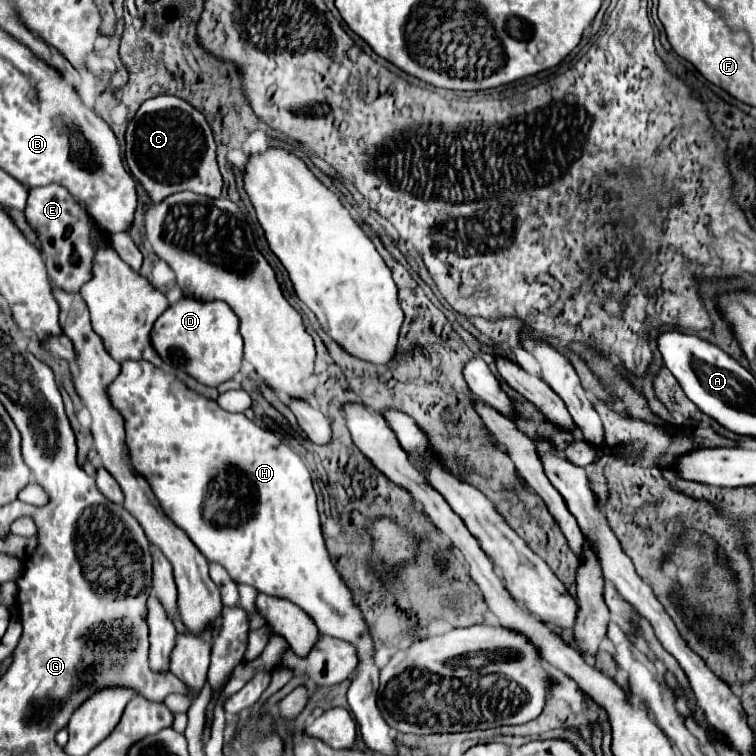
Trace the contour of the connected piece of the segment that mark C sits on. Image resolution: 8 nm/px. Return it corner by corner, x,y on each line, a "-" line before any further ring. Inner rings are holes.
173,95
147,99
127,127
127,165
153,203
177,191
219,197
223,179
215,159
215,141
205,117
187,101

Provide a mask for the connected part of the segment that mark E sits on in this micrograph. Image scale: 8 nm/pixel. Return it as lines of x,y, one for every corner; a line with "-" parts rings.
57,183
29,189
27,207
23,213
31,229
37,233
41,251
45,253
51,283
65,293
79,293
81,287
93,277
93,259
97,255
99,243
111,243
111,237
101,229
99,235
93,237
93,221
89,213
81,205
77,205
73,195
65,187

